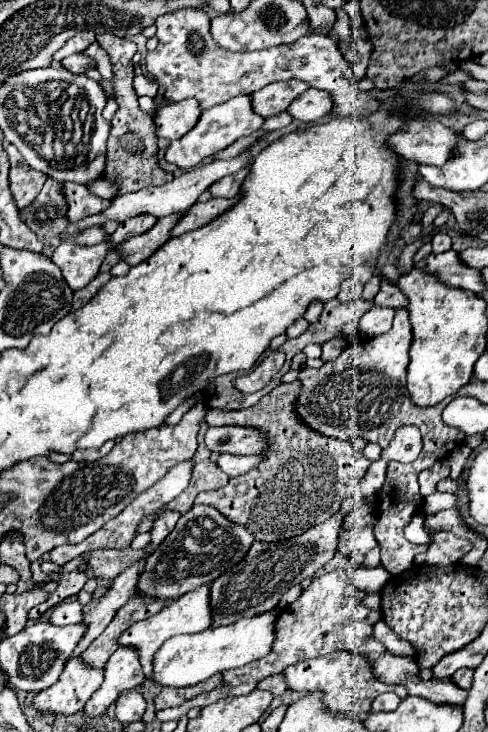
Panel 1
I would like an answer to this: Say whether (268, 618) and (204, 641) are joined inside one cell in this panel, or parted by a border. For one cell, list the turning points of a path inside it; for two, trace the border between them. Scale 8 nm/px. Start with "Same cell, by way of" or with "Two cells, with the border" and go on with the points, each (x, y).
Same cell, by way of (210, 640)

